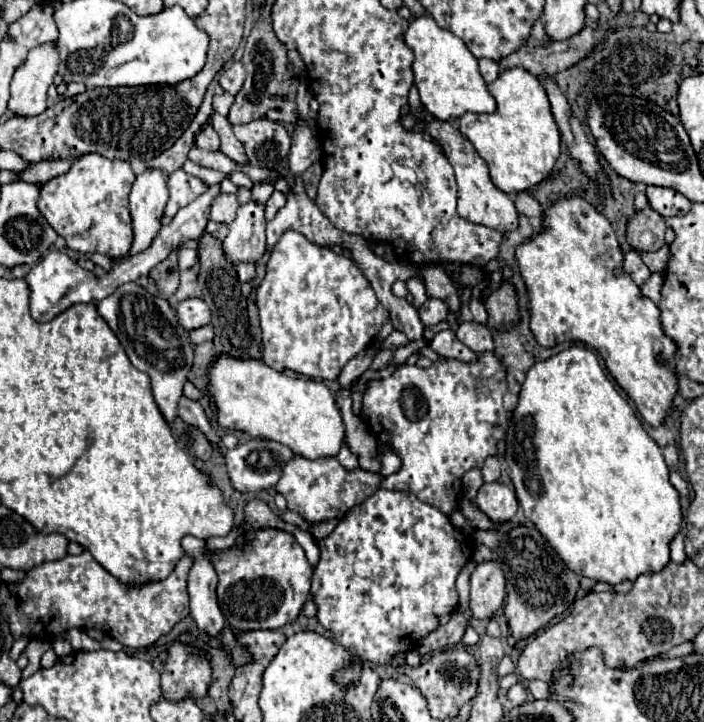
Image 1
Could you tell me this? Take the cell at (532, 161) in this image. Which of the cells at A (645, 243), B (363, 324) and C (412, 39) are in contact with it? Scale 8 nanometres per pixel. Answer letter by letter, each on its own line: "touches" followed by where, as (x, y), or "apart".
A: apart
B: apart
C: touches (482, 112)

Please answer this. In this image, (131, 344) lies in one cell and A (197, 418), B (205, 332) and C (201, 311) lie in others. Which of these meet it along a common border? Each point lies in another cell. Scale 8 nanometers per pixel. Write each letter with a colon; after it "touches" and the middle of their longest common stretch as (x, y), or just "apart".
A: touches (177, 405)
B: touches (189, 340)
C: touches (179, 322)

